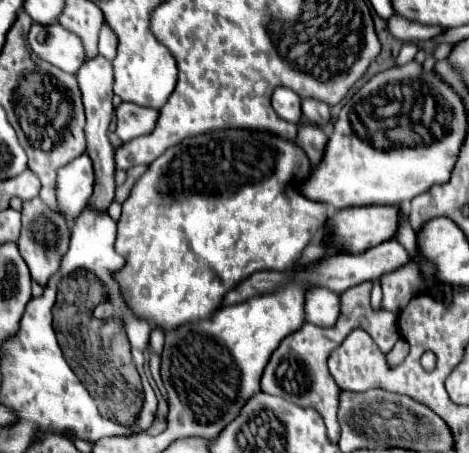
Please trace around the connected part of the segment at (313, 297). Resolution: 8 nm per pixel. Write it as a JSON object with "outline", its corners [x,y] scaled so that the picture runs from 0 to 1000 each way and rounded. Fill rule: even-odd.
{"outline":[[[672,634],[650,647],[646,687],[650,709],[680,722],[706,722],[723,700],[723,651],[701,638]]]}

